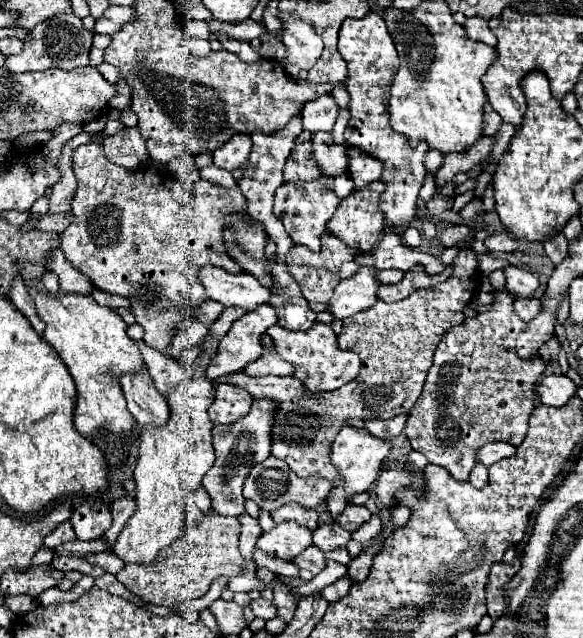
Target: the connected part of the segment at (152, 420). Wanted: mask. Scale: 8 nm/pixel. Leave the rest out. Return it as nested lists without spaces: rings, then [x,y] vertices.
[[[147,368],[139,374],[121,376],[121,386],[127,400],[127,408],[135,416],[139,426],[161,428],[167,424],[171,408],[167,400],[159,392],[155,392]]]

